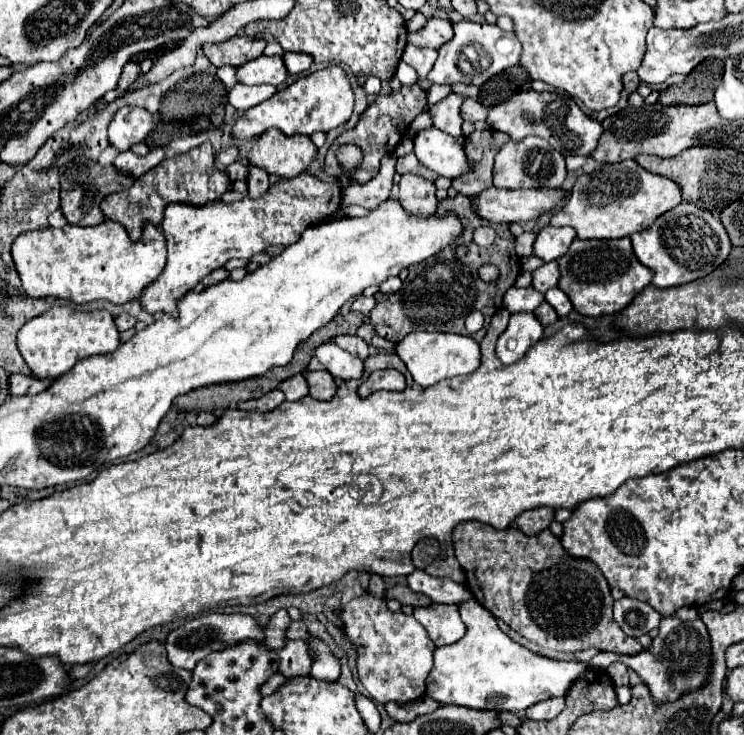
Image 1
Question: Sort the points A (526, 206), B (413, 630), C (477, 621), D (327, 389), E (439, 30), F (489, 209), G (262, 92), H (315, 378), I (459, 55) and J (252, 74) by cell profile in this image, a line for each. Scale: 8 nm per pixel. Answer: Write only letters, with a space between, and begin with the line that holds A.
A F
B
C
D H
E
G
I
J

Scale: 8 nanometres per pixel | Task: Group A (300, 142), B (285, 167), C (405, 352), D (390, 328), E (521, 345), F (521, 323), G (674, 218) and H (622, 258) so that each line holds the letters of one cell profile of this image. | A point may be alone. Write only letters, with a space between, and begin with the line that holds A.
A B
C
D
E F
G
H

